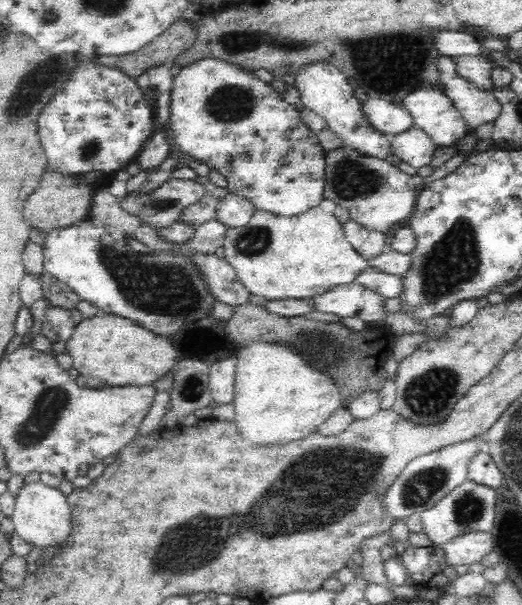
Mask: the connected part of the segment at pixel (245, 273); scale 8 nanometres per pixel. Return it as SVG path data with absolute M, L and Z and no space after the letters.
M329 198L299 214L281 216L271 210L255 210L247 226L227 228L223 252L237 280L249 294L267 300L307 300L335 286L353 284L365 270L363 258L345 238L343 224L335 216L337 204Z

